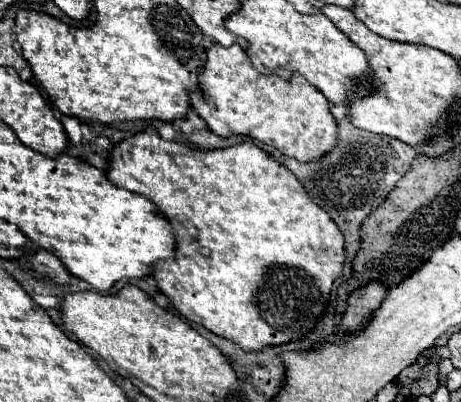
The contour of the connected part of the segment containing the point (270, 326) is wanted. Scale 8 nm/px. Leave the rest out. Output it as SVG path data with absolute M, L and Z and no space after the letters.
M149 126L143 132L133 134L129 140L117 142L109 154L109 168L105 170L107 180L137 192L145 198L149 198L155 208L165 216L165 218L175 218L175 256L167 258L167 260L157 260L153 264L151 276L157 282L157 288L169 298L169 302L173 304L173 308L185 316L187 320L193 320L201 326L205 326L207 330L215 332L217 336L229 338L235 344L239 344L243 350L259 350L267 344L283 344L289 340L297 340L301 338L323 314L325 304L329 300L329 292L331 292L331 284L341 276L341 266L345 260L345 244L343 244L343 234L341 230L335 226L335 222L329 218L329 214L325 214L325 210L321 210L311 198L309 194L305 194L303 186L297 182L295 174L289 172L285 166L281 166L277 160L273 160L265 150L261 150L259 146L255 146L251 140L227 146L227 148L217 148L217 150L201 150L201 148L193 148L187 142L173 142L173 140L163 140L157 132L155 126Z

